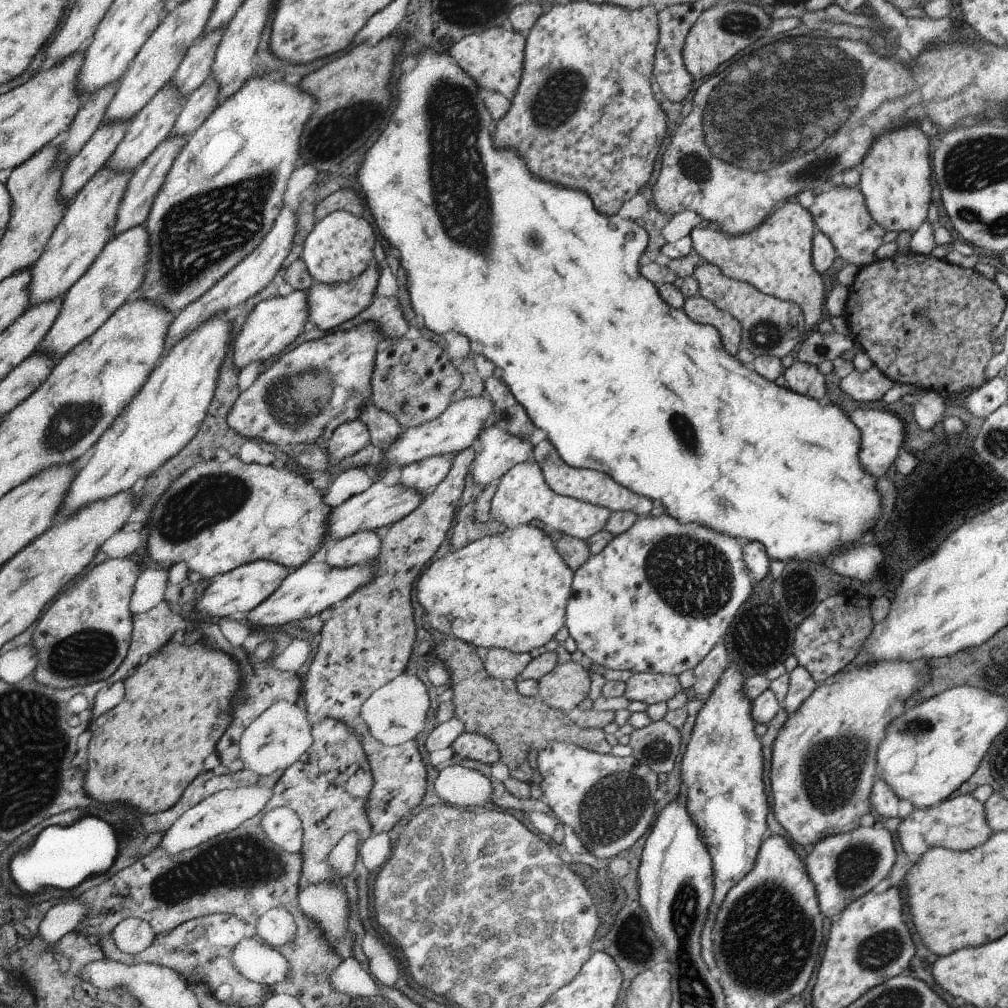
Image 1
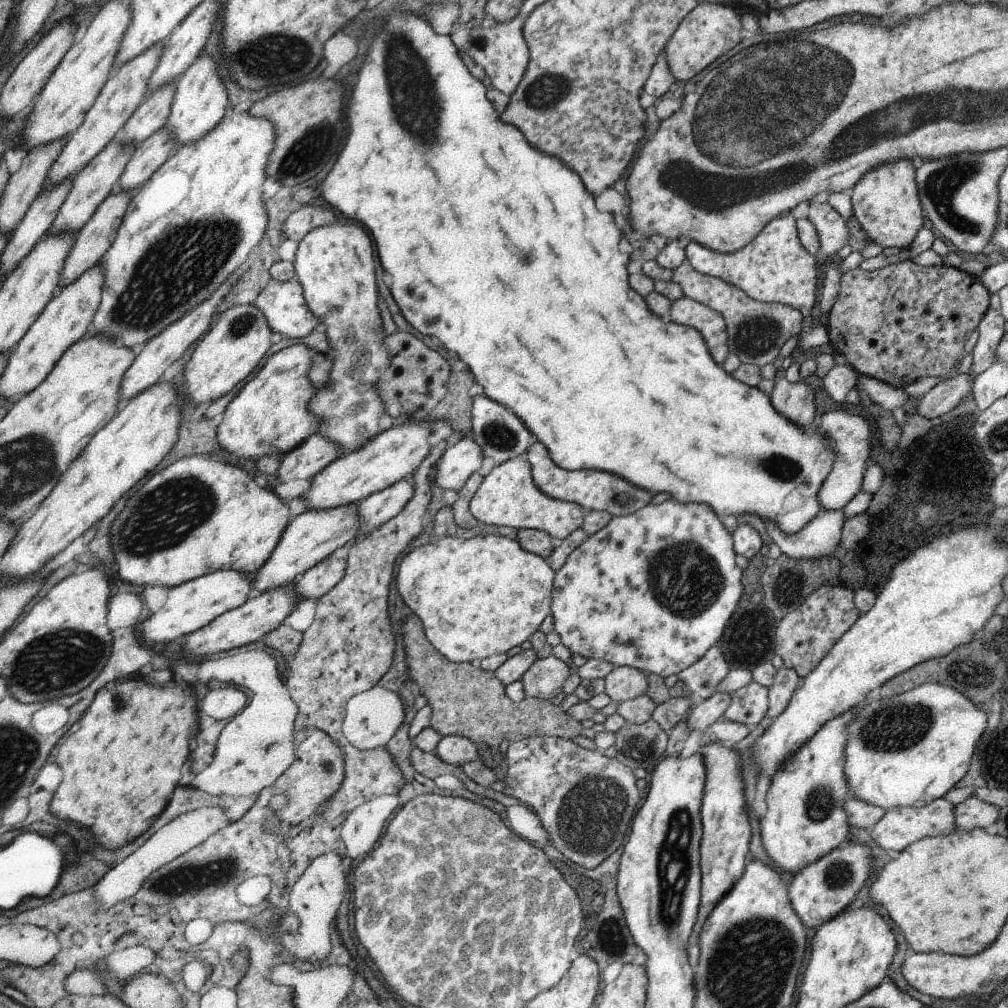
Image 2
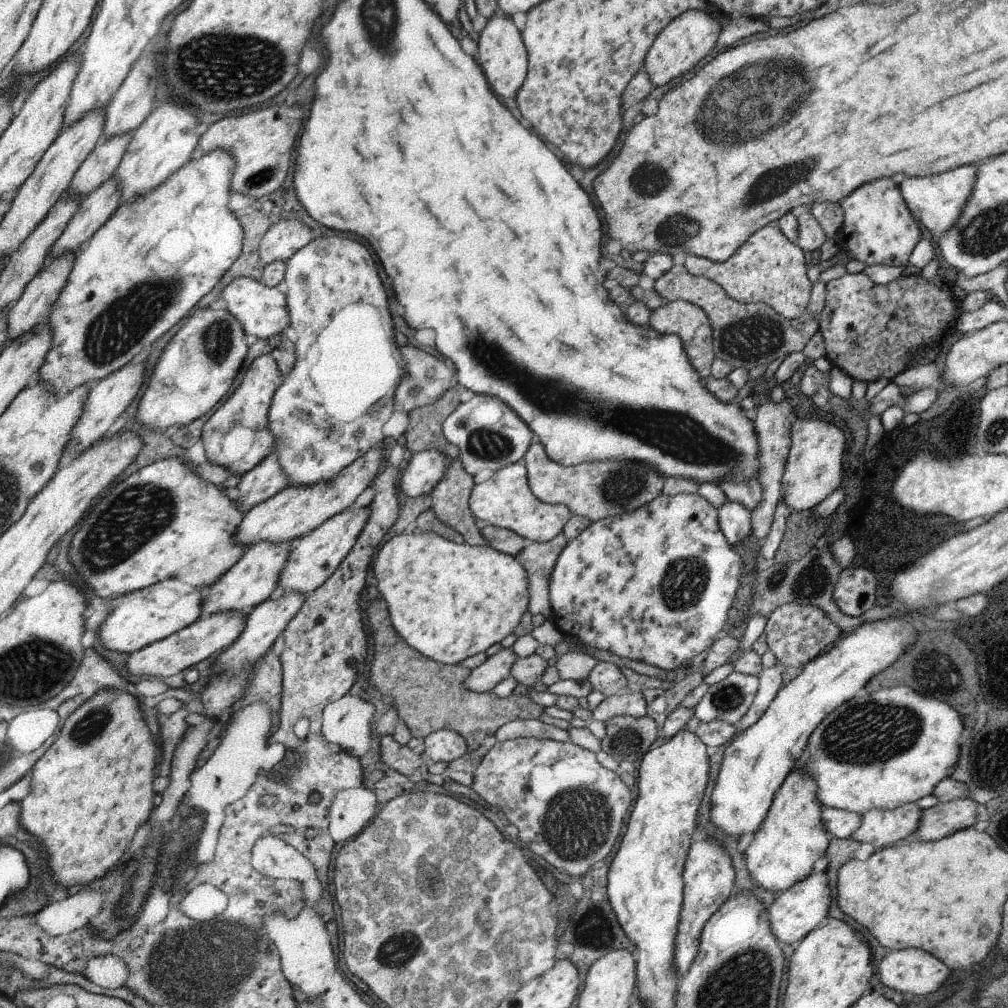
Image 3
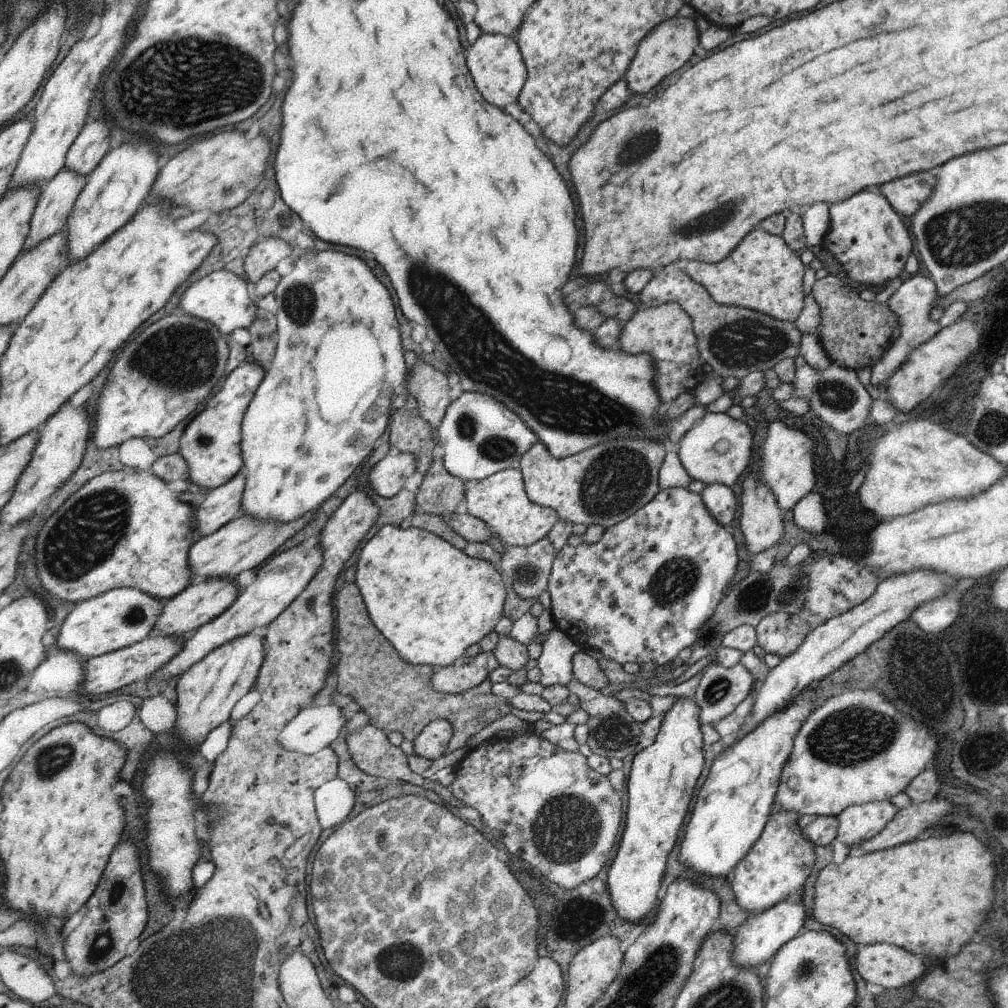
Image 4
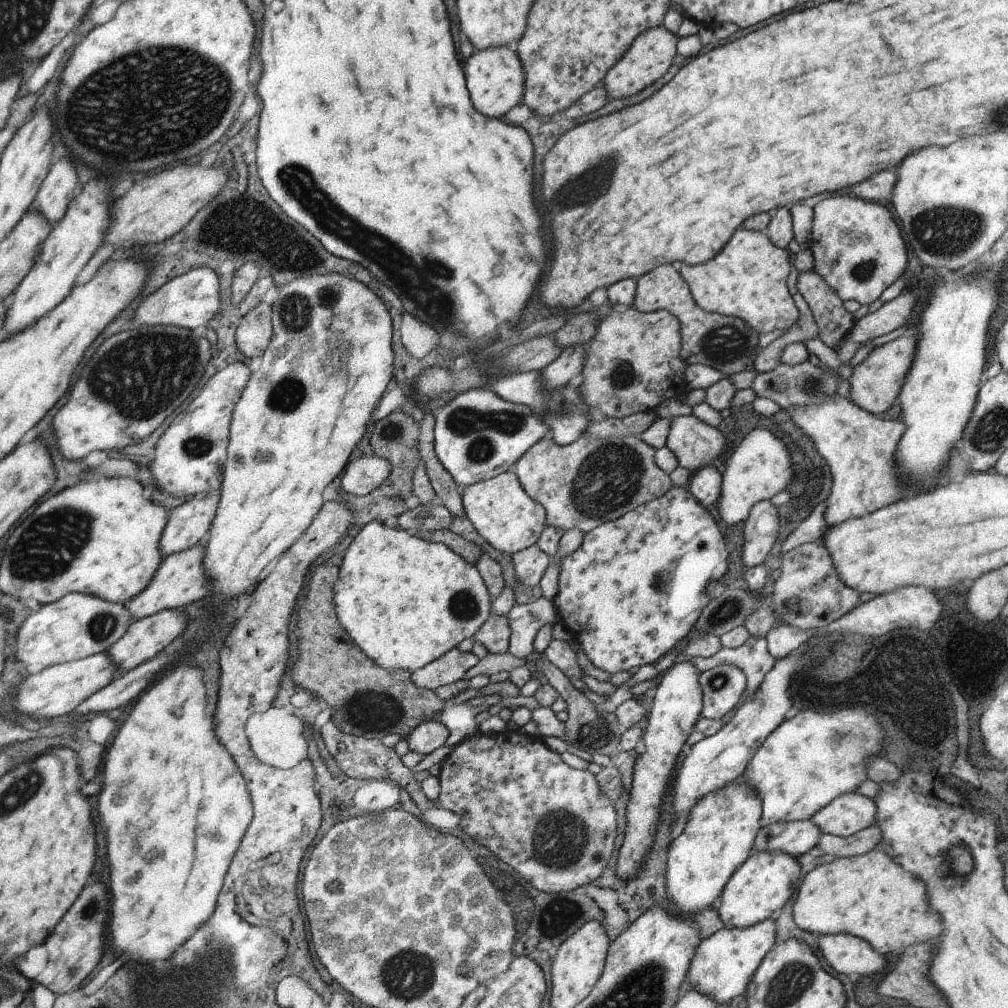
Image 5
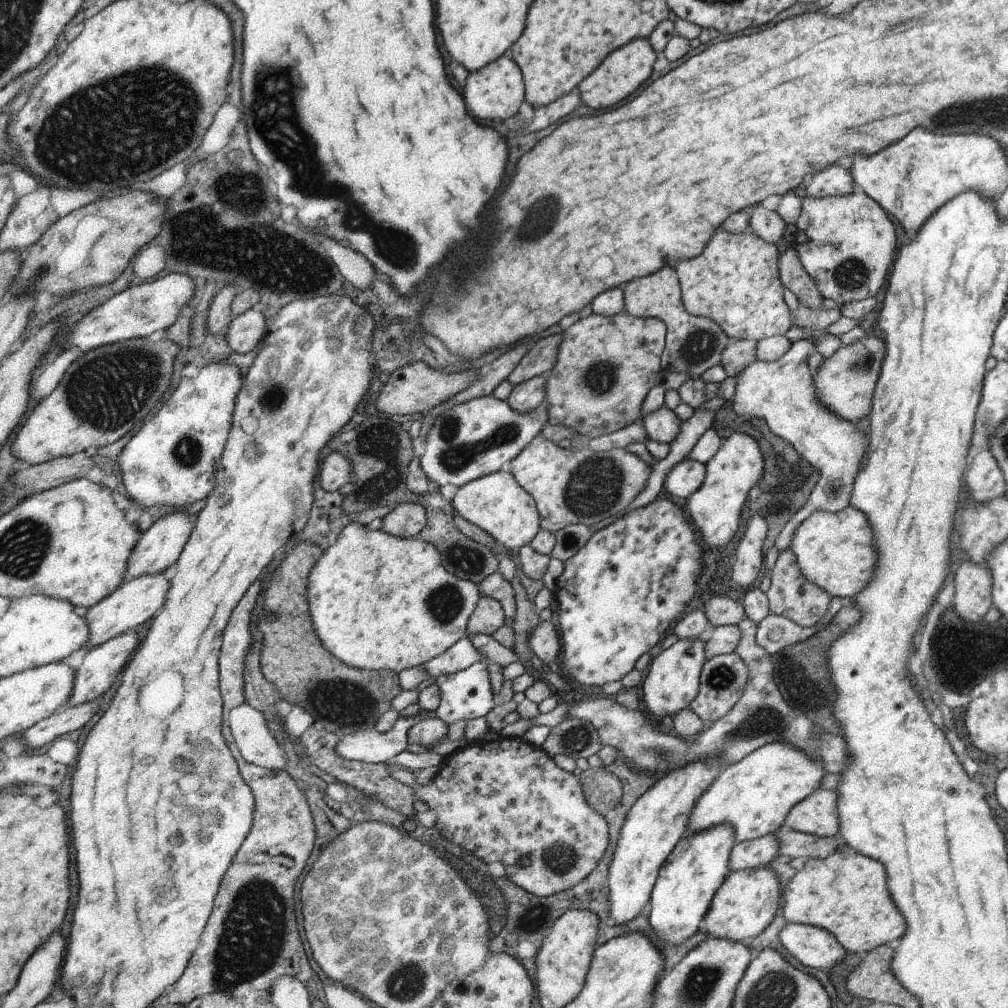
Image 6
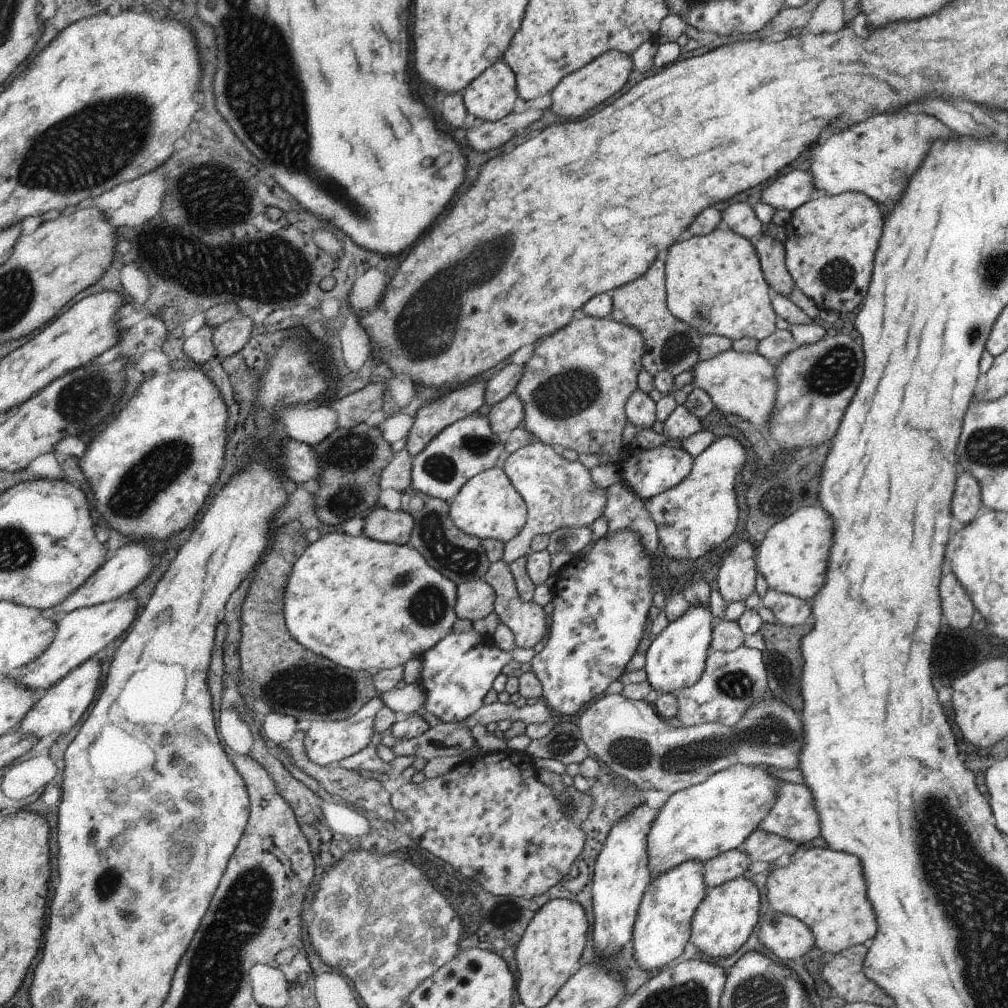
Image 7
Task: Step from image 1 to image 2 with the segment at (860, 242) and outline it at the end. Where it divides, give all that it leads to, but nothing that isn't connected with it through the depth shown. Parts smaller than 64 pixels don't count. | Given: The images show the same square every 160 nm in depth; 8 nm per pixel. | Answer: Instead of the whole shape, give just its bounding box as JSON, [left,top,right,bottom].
[807,202,850,256]

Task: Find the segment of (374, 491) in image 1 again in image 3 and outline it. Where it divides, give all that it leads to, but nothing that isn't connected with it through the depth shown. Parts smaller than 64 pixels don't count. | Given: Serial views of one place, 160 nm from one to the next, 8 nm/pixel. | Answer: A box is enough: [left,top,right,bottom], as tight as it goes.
[203,539,295,616]

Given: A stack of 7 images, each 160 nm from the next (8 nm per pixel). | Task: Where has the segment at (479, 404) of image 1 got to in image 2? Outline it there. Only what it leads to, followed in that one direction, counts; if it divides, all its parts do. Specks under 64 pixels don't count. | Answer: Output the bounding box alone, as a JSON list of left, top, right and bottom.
[302,421,432,512]

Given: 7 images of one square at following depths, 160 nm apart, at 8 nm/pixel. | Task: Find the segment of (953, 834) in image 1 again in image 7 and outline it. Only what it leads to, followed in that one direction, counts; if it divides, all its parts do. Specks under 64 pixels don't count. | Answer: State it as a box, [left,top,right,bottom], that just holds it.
[758,782,820,844]

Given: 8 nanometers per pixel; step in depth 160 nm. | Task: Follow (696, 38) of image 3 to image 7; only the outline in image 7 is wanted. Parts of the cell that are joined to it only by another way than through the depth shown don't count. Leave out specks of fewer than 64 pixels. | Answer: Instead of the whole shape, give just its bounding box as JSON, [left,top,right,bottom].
[548,50,633,118]

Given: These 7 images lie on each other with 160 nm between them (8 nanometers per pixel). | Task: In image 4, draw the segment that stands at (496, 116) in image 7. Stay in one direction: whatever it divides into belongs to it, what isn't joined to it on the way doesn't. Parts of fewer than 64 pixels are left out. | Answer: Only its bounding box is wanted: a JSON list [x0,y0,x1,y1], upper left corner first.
[468,34,527,108]

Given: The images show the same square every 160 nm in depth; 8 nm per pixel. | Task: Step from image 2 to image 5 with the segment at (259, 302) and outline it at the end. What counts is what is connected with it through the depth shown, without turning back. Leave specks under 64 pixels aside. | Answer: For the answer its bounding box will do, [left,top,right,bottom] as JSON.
[136,267,222,329]

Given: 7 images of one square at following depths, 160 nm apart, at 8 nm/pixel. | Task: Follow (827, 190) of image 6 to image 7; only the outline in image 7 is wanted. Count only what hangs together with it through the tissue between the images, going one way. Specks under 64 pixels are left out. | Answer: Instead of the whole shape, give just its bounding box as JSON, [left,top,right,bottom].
[760,170,818,212]

